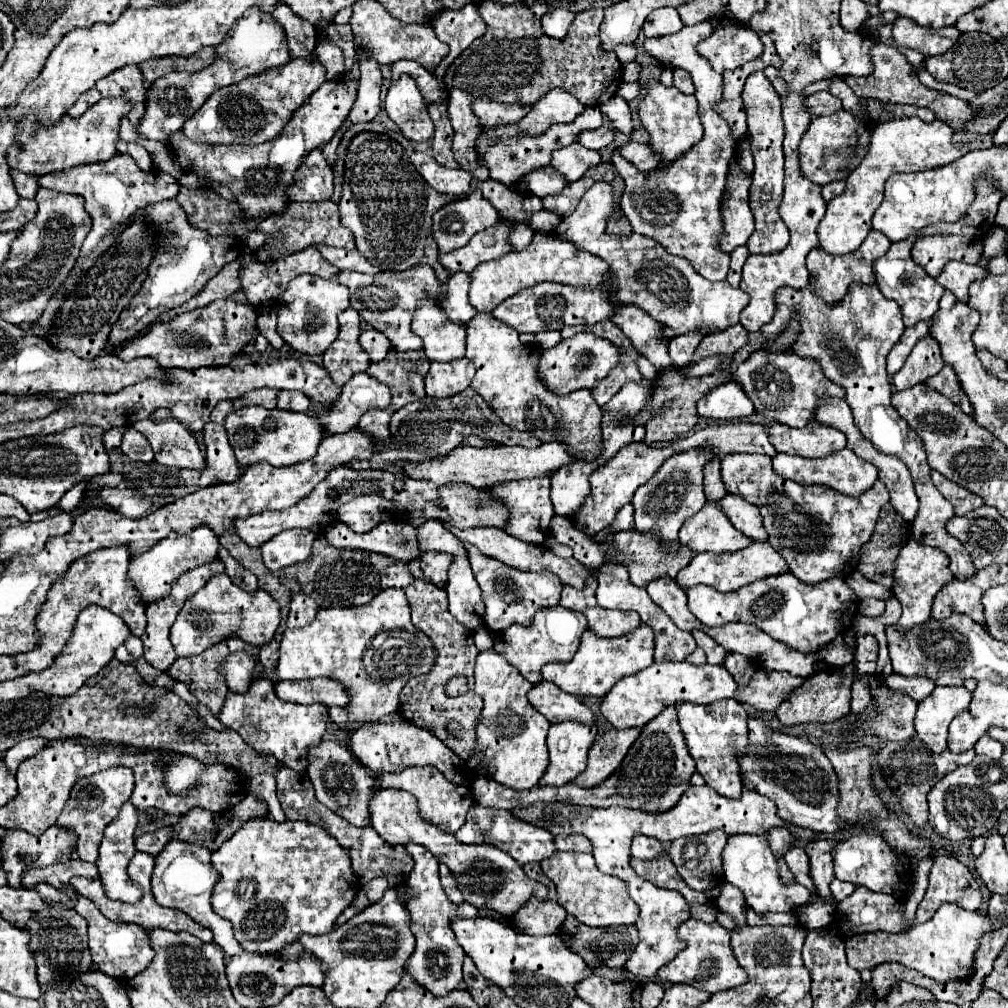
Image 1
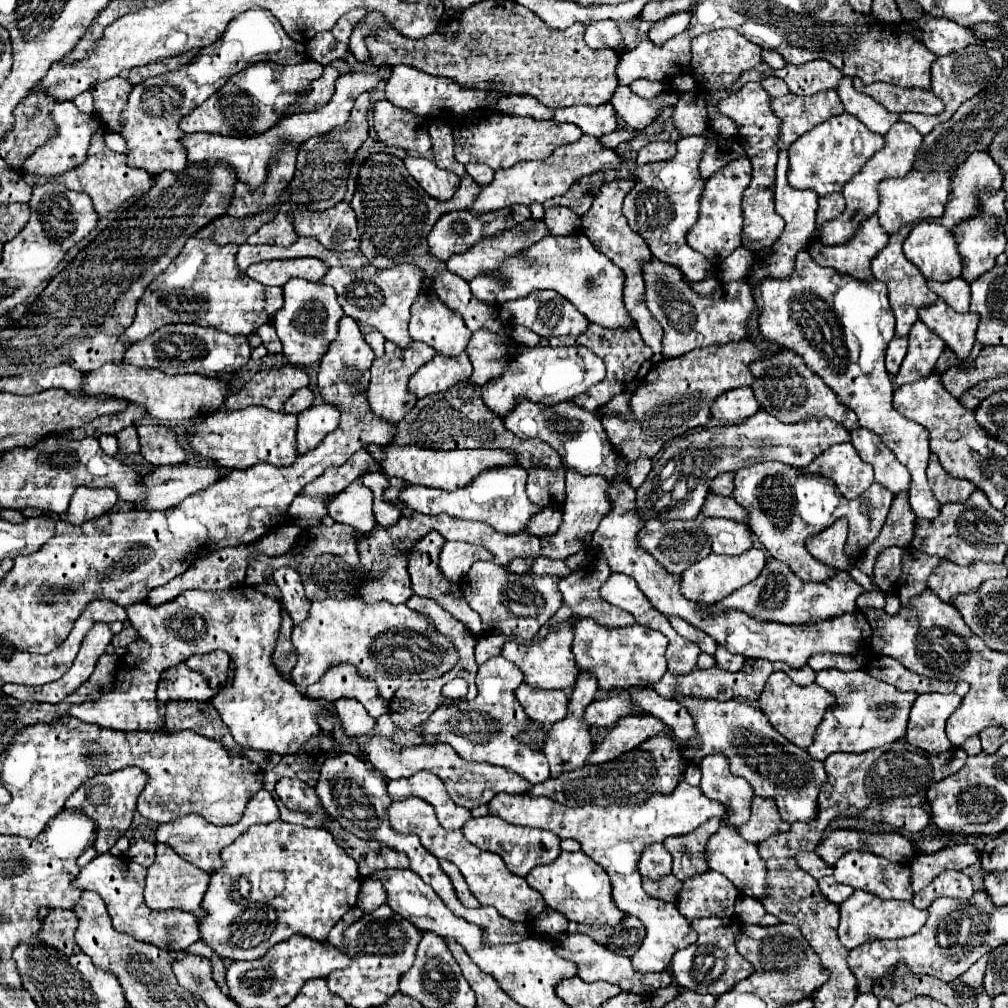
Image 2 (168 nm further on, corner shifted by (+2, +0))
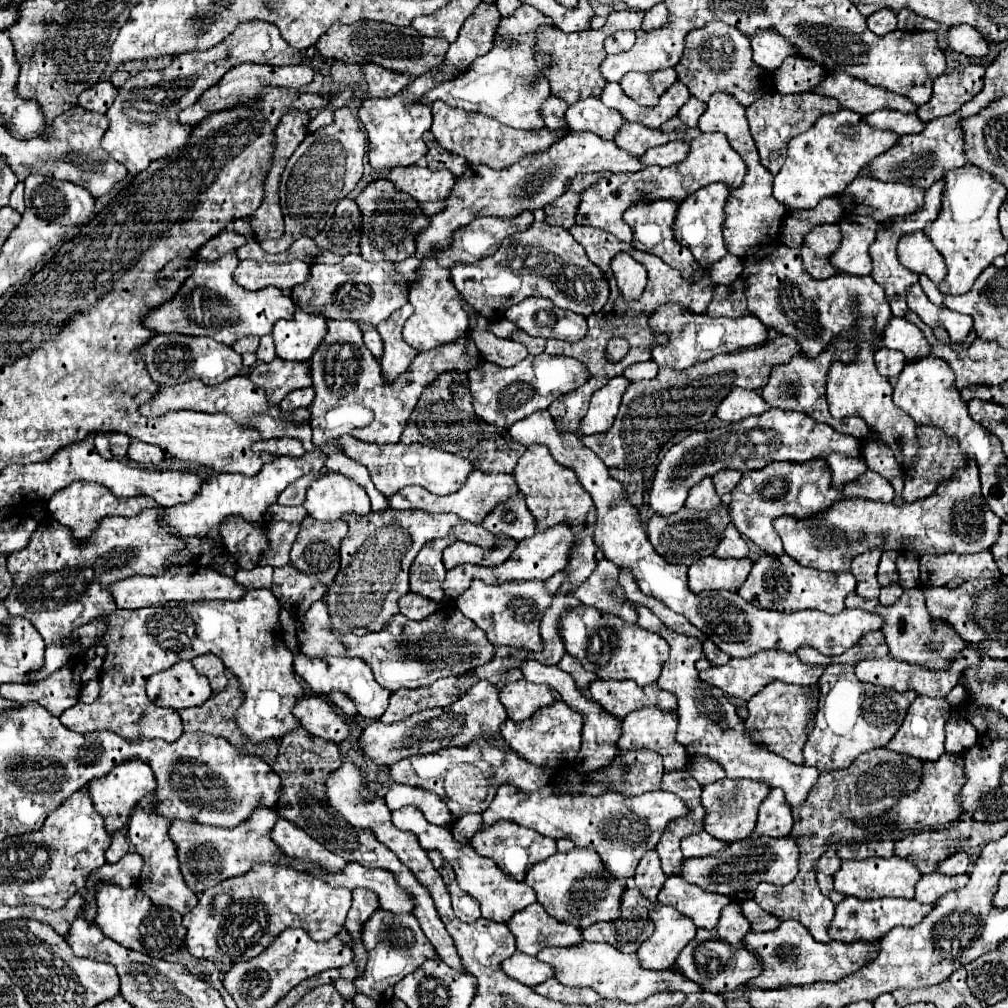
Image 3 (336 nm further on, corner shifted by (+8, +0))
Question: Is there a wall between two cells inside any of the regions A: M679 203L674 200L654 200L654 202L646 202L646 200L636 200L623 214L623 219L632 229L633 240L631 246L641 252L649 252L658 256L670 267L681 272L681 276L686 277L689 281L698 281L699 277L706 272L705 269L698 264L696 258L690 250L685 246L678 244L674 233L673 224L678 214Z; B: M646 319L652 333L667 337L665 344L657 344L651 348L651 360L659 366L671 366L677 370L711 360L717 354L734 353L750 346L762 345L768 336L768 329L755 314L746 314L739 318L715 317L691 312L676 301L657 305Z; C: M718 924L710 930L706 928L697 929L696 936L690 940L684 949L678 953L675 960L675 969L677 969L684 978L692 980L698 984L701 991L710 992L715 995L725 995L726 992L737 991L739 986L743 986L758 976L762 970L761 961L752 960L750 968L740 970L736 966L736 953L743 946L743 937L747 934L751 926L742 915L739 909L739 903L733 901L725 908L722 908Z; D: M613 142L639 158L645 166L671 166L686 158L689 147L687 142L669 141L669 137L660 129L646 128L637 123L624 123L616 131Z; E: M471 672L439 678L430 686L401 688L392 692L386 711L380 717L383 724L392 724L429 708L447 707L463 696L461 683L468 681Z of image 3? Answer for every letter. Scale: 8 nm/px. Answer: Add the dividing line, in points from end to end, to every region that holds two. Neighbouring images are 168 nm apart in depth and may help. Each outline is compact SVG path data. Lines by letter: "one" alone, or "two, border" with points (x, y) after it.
A: one
B: one
C: one
D: two, border (668, 140), (666, 143), (650, 147), (639, 159)
E: one

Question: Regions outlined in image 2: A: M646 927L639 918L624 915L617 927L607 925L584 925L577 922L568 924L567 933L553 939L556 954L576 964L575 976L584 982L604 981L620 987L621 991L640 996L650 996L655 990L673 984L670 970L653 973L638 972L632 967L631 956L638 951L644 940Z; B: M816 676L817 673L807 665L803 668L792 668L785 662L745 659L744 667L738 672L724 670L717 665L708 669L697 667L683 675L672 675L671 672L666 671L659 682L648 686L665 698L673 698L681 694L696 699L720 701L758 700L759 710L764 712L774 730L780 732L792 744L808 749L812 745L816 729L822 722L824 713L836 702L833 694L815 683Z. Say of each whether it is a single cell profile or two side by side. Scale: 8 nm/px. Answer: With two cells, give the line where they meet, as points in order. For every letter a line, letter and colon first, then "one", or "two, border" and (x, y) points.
A: two, border (567, 933), (585, 933), (613, 951), (630, 957)
B: two, border (814, 683), (798, 685), (784, 671), (777, 670), (765, 680), (758, 699)

